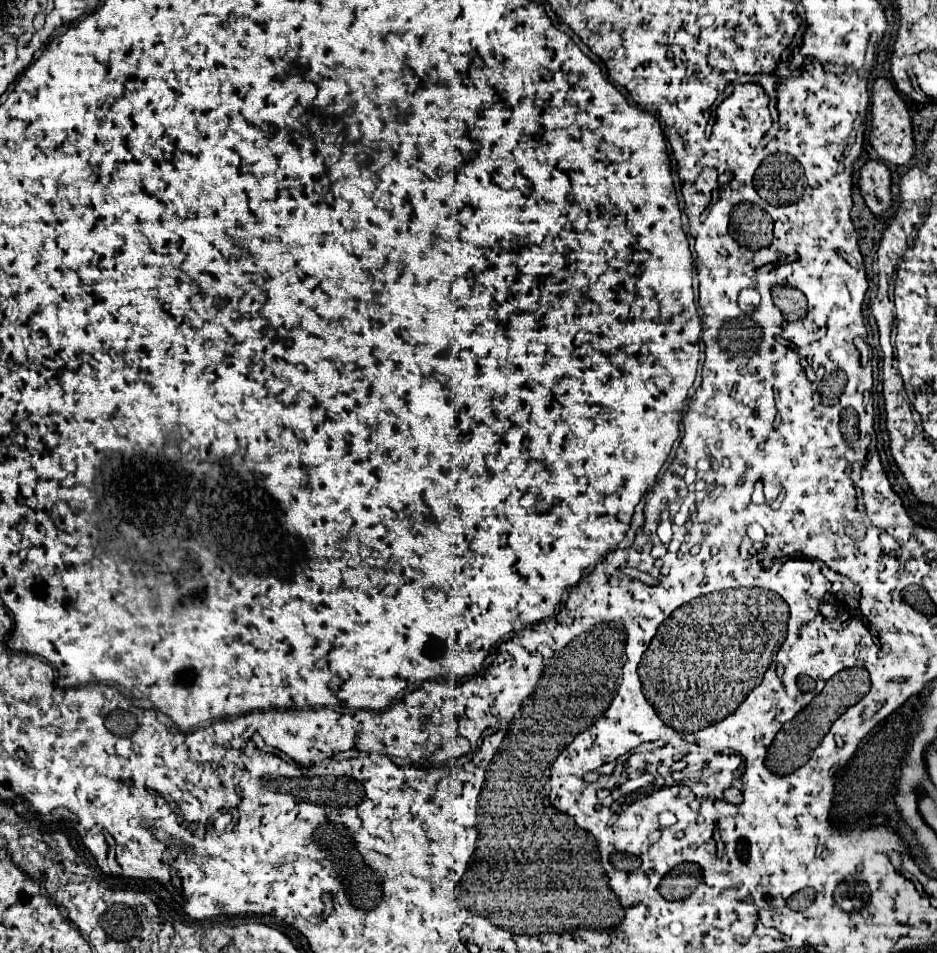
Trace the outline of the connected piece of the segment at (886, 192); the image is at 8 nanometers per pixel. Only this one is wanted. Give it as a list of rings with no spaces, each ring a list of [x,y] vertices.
[[[868,161],[860,169],[860,193],[874,215],[892,207],[892,177],[882,161]]]

